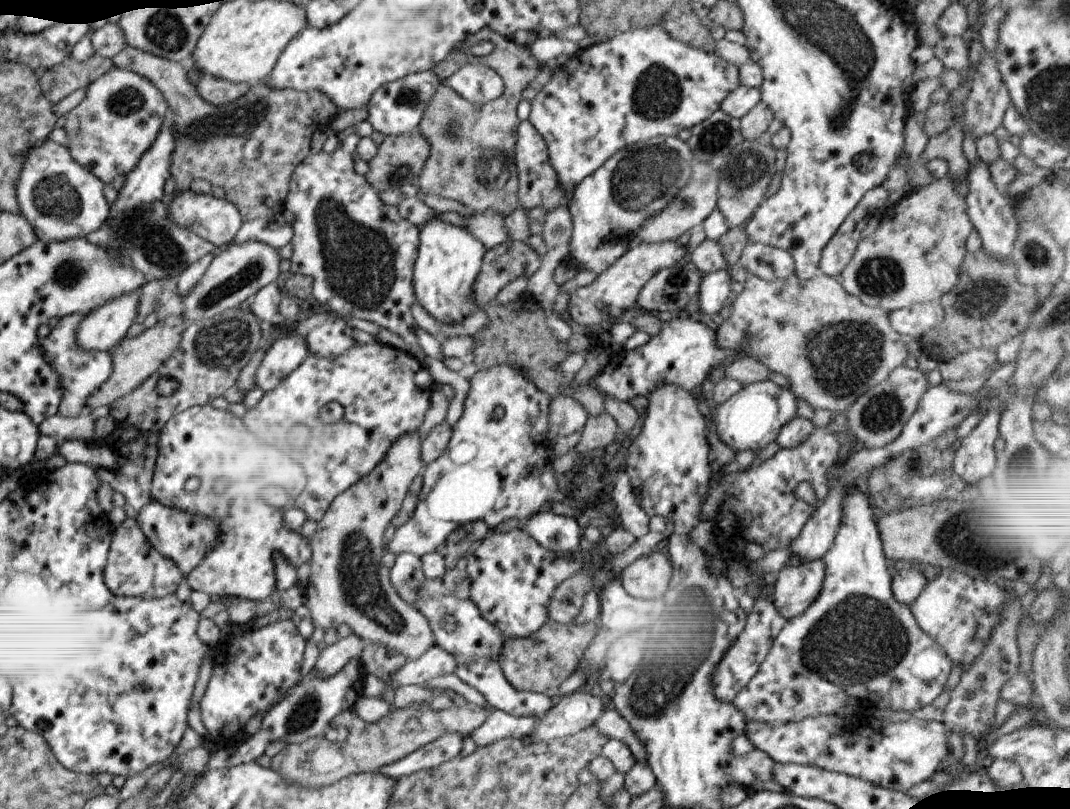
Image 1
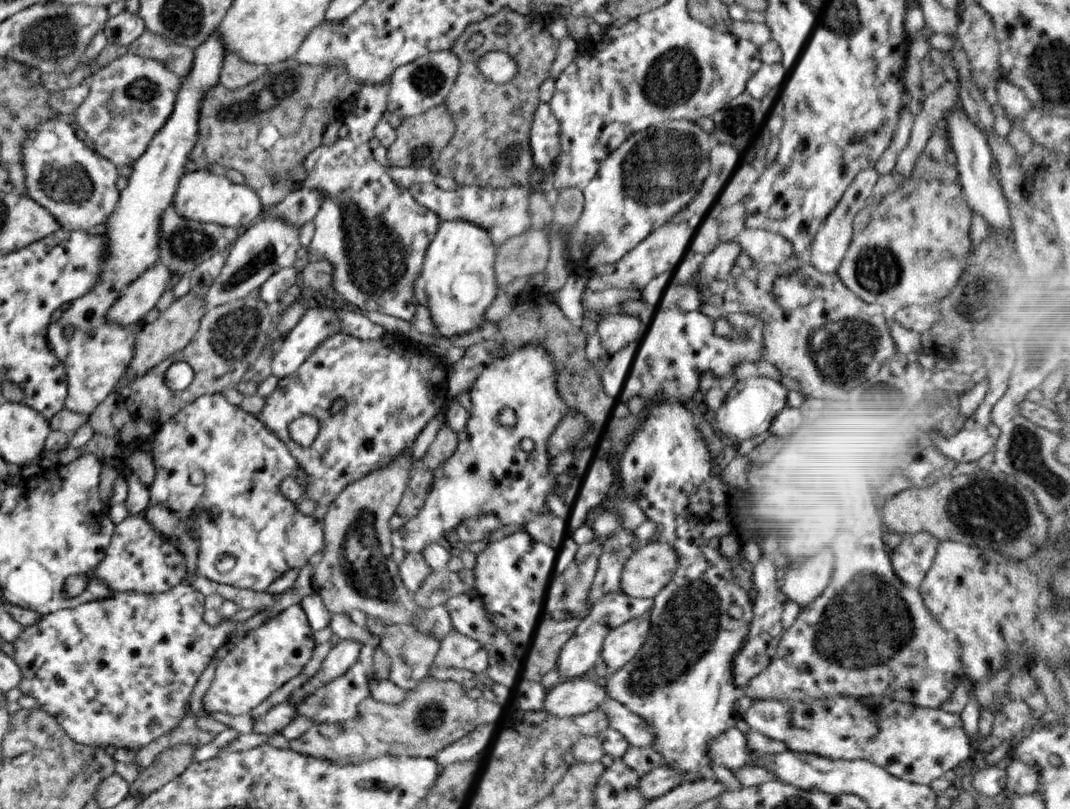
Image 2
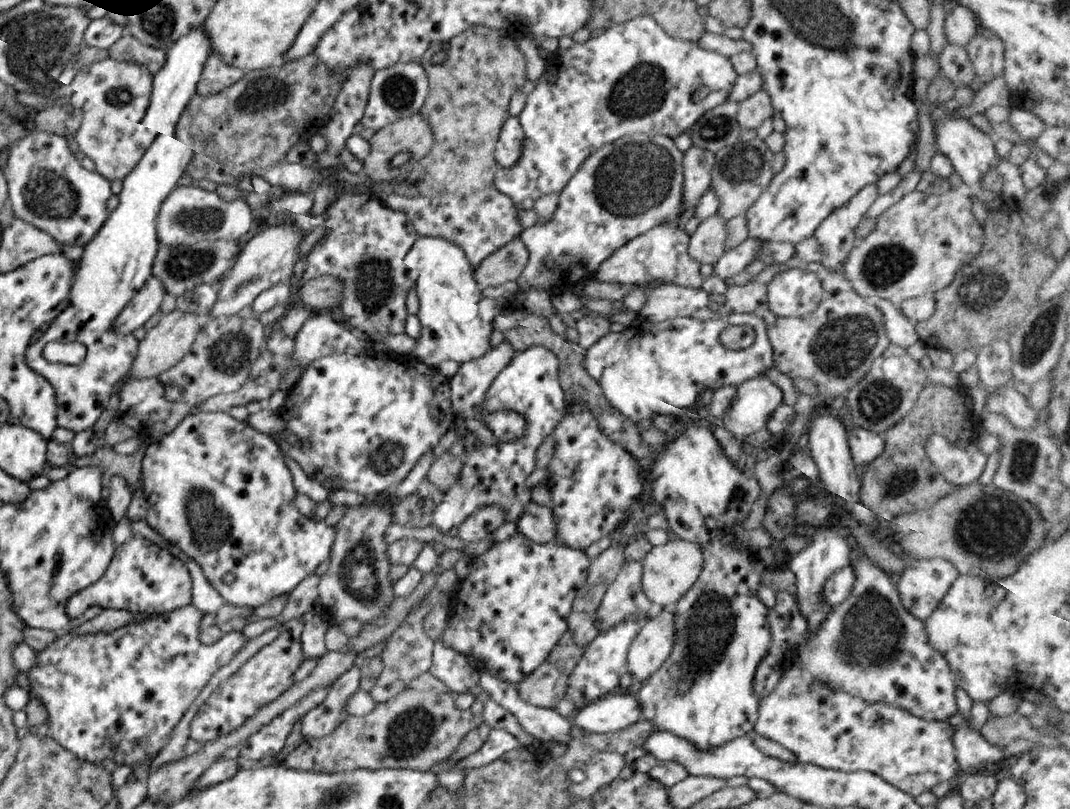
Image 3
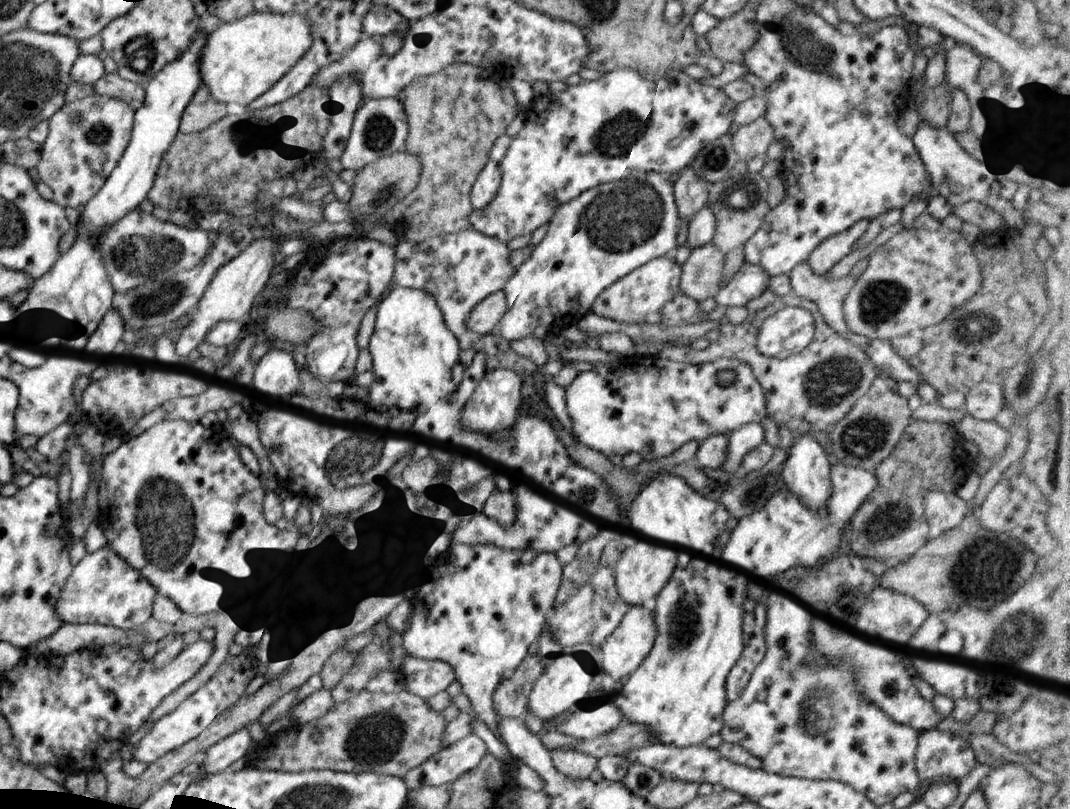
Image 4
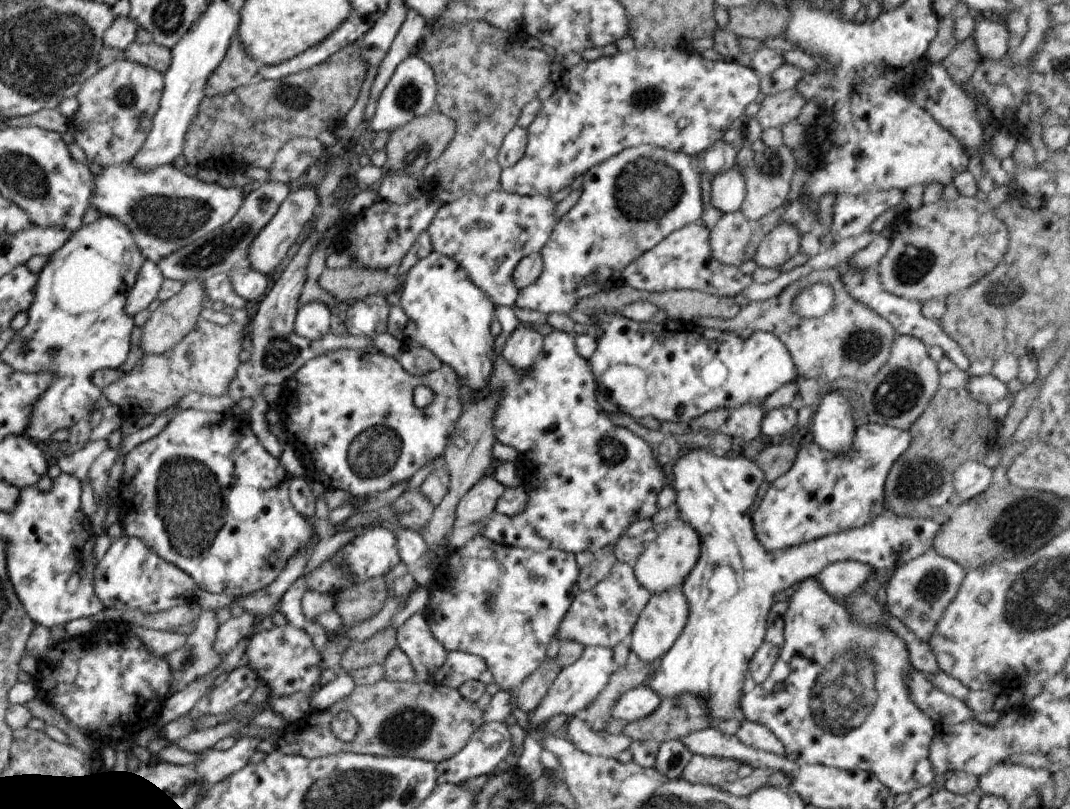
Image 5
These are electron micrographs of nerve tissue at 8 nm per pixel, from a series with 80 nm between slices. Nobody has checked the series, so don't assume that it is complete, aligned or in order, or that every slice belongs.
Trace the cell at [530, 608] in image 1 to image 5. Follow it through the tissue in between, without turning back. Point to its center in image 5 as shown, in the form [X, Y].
[497, 601]

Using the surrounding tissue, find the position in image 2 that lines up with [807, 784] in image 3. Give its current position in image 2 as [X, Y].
[803, 771]

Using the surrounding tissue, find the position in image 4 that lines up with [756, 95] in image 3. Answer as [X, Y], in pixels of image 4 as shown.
[747, 126]

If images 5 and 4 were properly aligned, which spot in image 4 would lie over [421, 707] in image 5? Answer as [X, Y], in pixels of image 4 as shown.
[397, 717]

